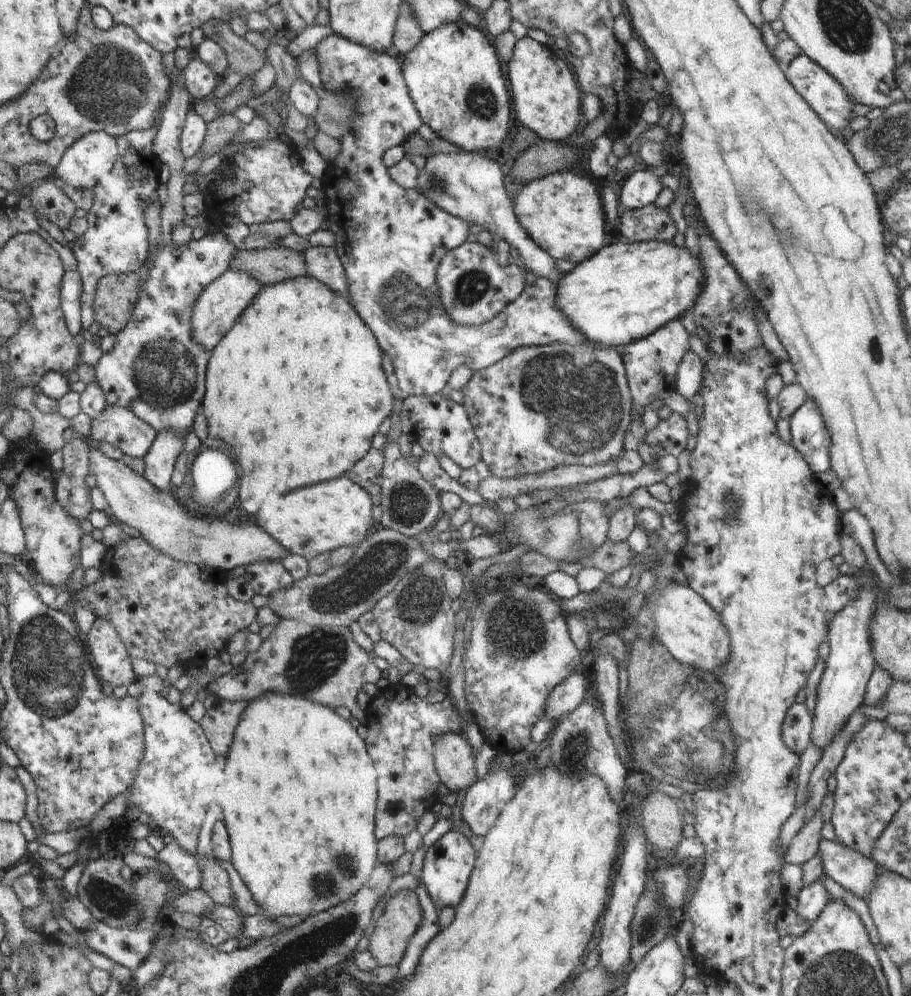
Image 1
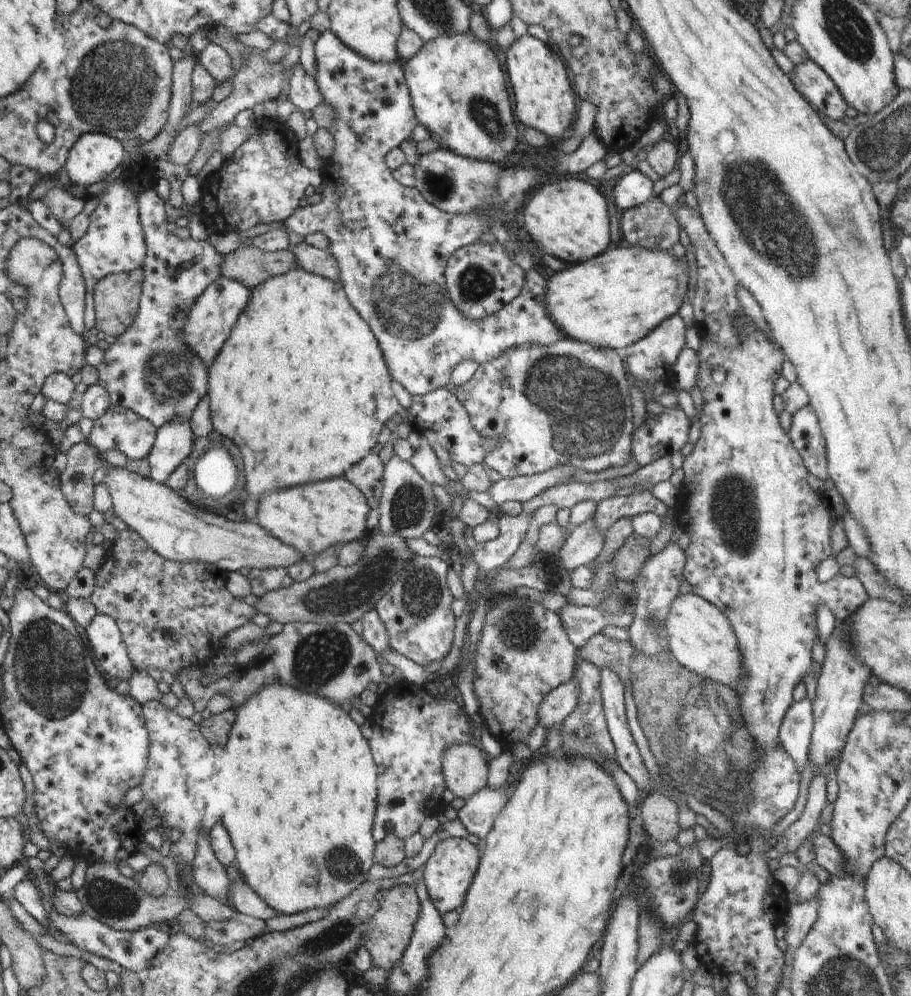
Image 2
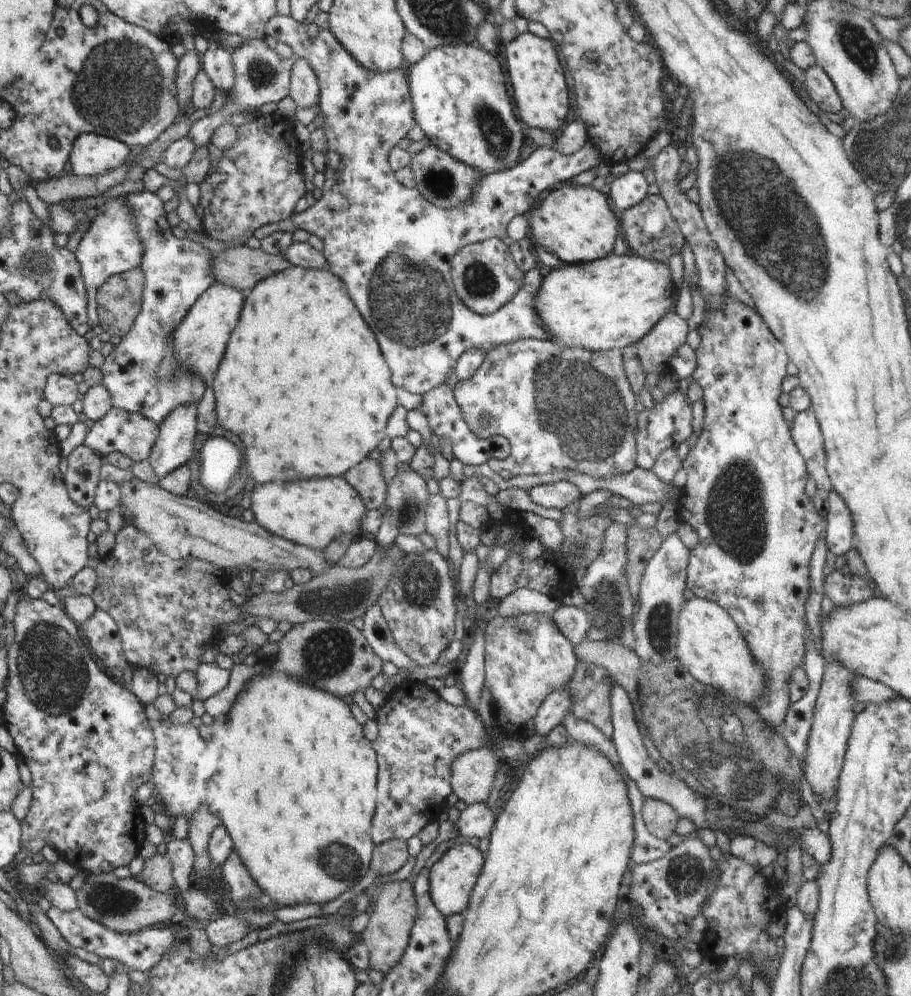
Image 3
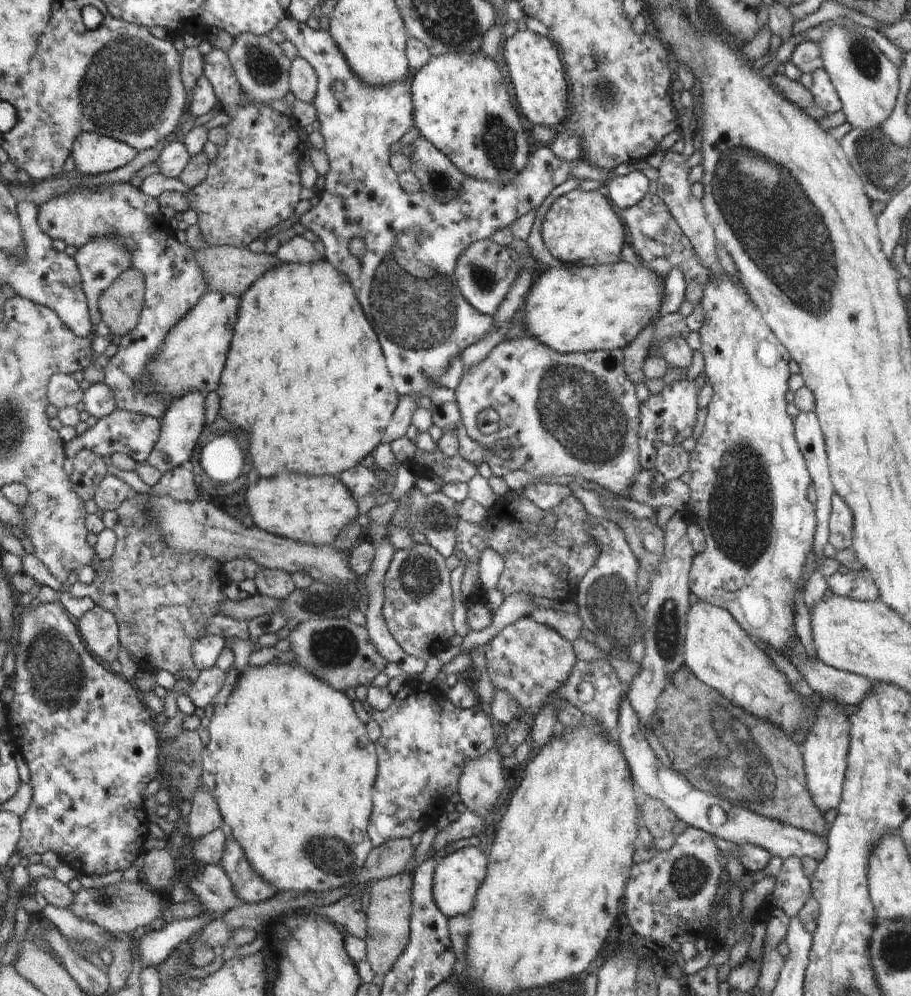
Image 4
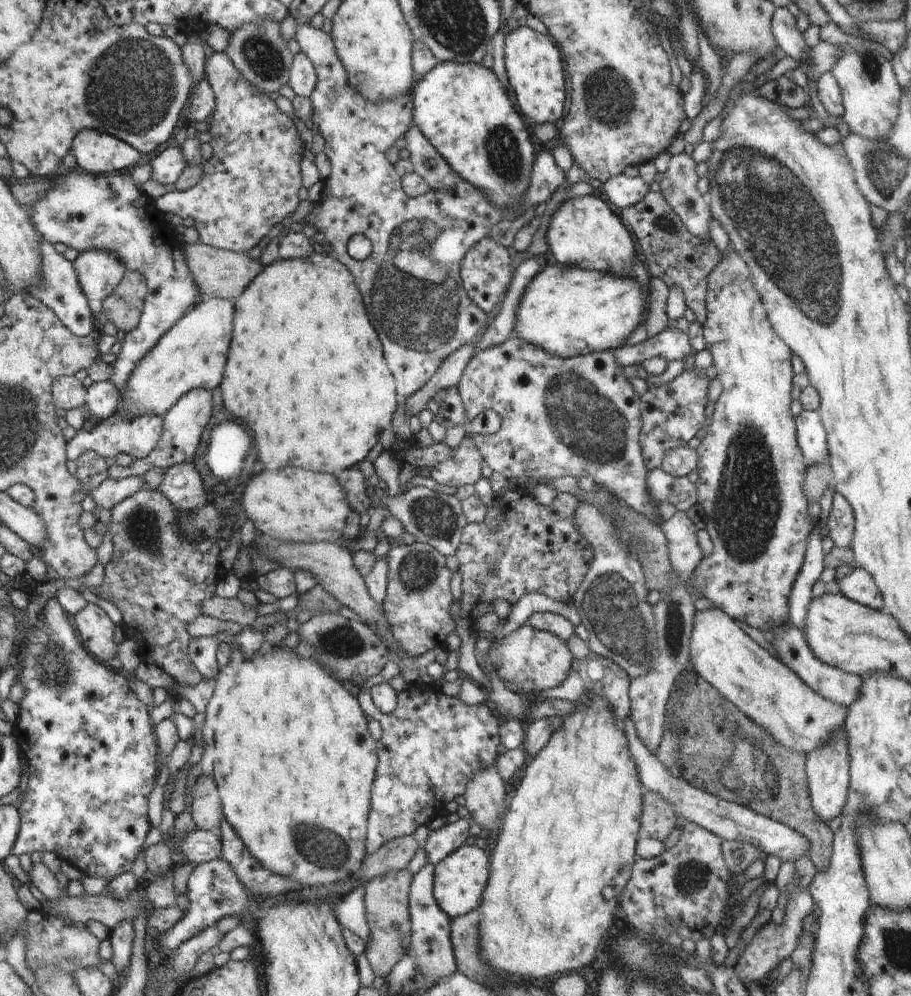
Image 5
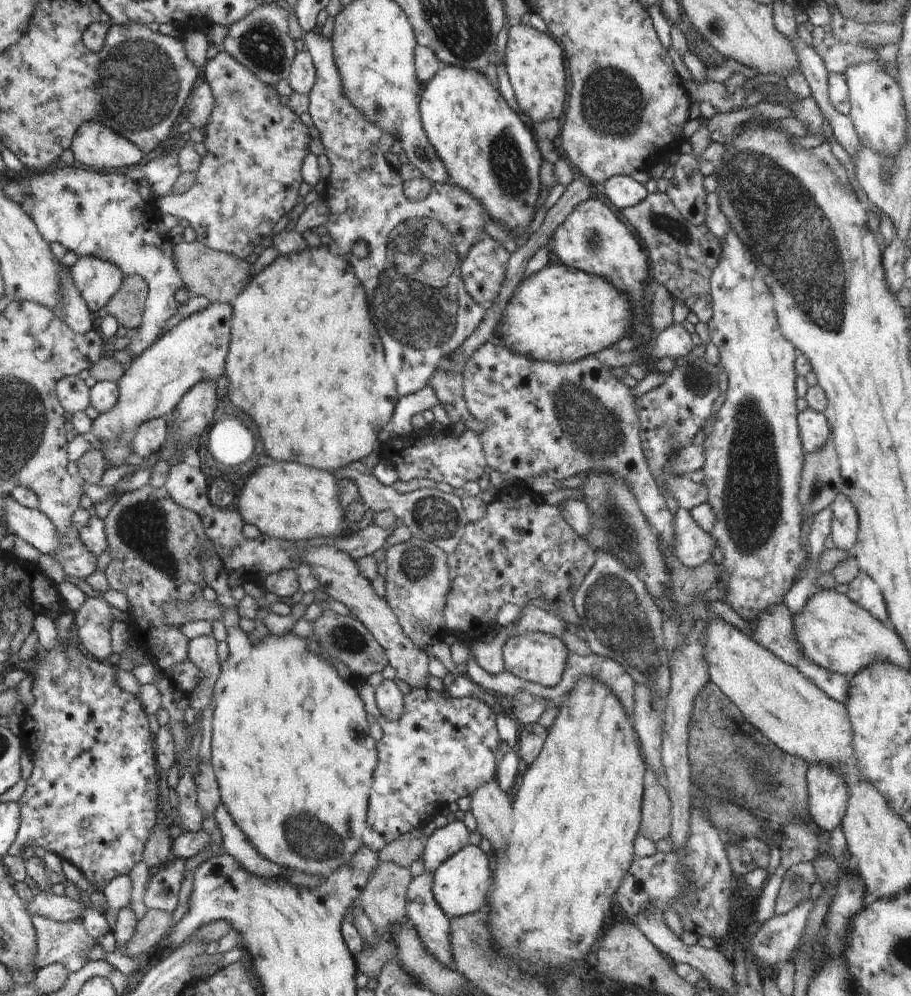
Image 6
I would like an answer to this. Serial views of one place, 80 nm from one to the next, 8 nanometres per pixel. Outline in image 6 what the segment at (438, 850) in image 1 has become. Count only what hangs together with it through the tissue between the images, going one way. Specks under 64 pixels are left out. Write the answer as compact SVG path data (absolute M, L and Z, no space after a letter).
M467 845L438 866L433 875L432 893L440 909L449 918L470 915L480 911L487 902L492 878L488 856L479 846Z

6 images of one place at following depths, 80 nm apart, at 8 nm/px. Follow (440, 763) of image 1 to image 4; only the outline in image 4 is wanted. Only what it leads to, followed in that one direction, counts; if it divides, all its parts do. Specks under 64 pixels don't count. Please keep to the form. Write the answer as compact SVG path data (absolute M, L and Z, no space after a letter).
M496 748L473 761L467 760L459 778L458 790L467 810L488 819L506 786L505 775Z

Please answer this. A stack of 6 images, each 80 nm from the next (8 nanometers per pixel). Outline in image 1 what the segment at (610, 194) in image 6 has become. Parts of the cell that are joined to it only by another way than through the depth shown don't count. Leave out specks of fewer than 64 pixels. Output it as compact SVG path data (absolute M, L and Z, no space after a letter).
M641 169L626 177L620 190L619 203L626 210L638 210L654 204L665 186L661 183L661 172Z

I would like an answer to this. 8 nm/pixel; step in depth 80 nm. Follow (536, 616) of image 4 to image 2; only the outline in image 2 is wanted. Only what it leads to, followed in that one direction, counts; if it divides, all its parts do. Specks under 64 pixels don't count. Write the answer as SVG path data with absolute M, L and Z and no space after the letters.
M568 605L556 613L562 626L570 639L570 642L579 649L584 646L592 636L608 626L614 625L627 629L633 622L635 613L622 612L622 614L610 614L604 610L594 610L594 607L580 605Z

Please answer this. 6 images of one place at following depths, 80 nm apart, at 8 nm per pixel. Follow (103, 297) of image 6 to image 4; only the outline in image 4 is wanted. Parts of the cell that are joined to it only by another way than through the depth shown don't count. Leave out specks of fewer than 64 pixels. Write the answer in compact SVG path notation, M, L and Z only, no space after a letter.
M100 237L81 246L73 259L76 261L78 270L81 272L81 283L89 306L89 315L94 326L102 322L98 306L98 297L131 266L132 255L130 249L121 244L119 237Z

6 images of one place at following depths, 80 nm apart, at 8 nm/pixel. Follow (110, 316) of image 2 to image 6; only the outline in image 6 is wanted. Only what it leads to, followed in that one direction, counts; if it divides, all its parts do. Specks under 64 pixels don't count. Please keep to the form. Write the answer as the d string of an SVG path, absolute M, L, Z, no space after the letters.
M126 275L118 292L106 304L108 315L116 318L120 328L134 332L142 322L148 292L146 280L142 276Z

